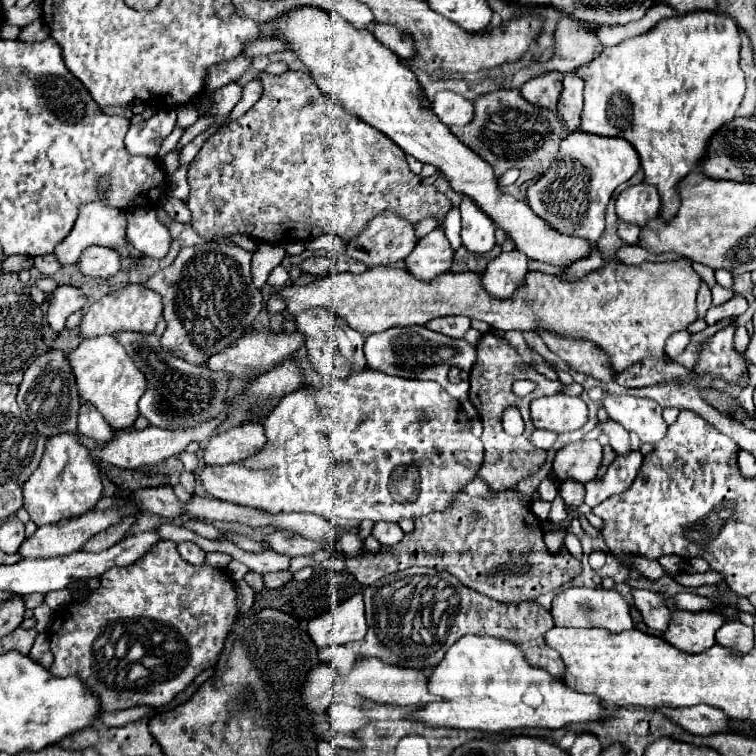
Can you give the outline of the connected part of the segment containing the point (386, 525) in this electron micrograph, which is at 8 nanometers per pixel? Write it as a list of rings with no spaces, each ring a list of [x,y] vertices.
[[[377,522],[374,524],[372,534],[383,546],[391,546],[397,544],[399,540],[403,540],[403,530],[399,528],[399,524],[393,522]]]

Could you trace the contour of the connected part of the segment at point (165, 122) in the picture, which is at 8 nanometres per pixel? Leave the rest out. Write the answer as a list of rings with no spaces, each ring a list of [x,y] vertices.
[[[161,108],[149,120],[131,124],[125,136],[125,146],[135,156],[155,158],[161,142],[171,134],[177,122],[177,108]]]

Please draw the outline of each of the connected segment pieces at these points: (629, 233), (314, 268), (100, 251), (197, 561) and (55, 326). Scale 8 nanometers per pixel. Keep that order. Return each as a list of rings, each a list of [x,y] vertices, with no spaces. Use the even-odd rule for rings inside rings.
[[[617,220],[617,226],[619,226],[619,236],[625,240],[625,242],[629,242],[629,244],[637,244],[639,242],[639,226],[635,226],[635,224],[627,224],[627,222],[621,222],[621,220]]]
[[[311,256],[303,262],[303,272],[309,272],[309,274],[325,274],[333,268],[333,260],[331,258],[325,258],[325,256]]]
[[[89,246],[85,248],[85,252],[81,254],[81,260],[77,262],[77,268],[83,276],[115,276],[121,268],[121,256],[117,250],[113,248],[105,248],[105,246]]]
[[[181,542],[181,544],[177,544],[177,548],[179,548],[183,560],[187,560],[189,564],[195,564],[195,566],[203,566],[205,564],[205,552],[197,544]]]
[[[59,286],[51,294],[51,304],[47,310],[47,322],[55,334],[61,334],[65,328],[65,320],[69,314],[81,310],[85,306],[87,298],[83,290],[75,286]]]

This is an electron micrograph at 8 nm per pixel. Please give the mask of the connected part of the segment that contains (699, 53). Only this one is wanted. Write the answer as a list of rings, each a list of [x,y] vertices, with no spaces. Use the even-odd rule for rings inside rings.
[[[689,12],[689,14],[679,14],[675,18],[667,18],[667,20],[661,20],[653,30],[649,30],[647,34],[643,36],[635,36],[635,38],[629,38],[617,46],[609,46],[605,48],[591,64],[587,64],[585,68],[581,68],[579,76],[585,80],[585,106],[583,106],[583,114],[581,114],[581,130],[587,132],[587,134],[597,134],[597,136],[617,136],[617,138],[625,138],[627,142],[633,144],[633,148],[637,150],[639,158],[641,158],[641,168],[645,172],[645,178],[643,182],[645,184],[653,184],[657,190],[659,190],[659,196],[661,196],[661,218],[665,220],[671,220],[671,216],[677,214],[677,208],[681,204],[681,198],[679,198],[679,190],[677,190],[677,184],[689,174],[693,172],[699,162],[705,158],[705,152],[707,152],[707,146],[709,146],[709,140],[711,136],[715,134],[715,130],[719,130],[725,122],[733,120],[735,118],[735,112],[743,100],[743,94],[745,94],[745,74],[739,66],[739,52],[741,52],[741,34],[739,34],[739,28],[735,24],[735,20],[729,16],[729,14],[723,14],[723,12]],[[623,94],[625,102],[631,102],[631,124],[629,124],[629,112],[627,114],[613,114],[613,98]]]

